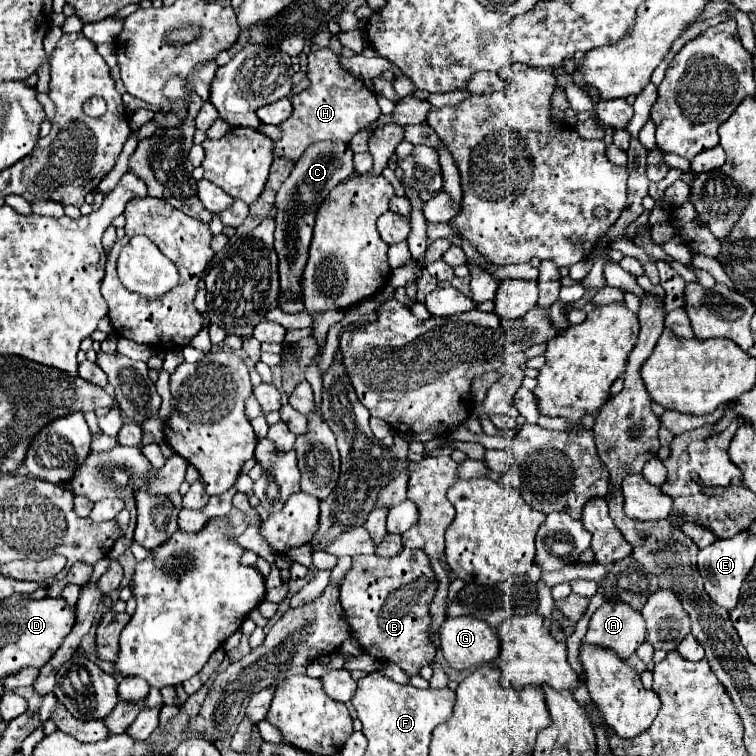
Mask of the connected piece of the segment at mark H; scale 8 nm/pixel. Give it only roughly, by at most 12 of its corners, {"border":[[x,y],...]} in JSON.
{"border":[[329,47],[307,55],[273,155],[297,163],[379,117],[377,95]]}

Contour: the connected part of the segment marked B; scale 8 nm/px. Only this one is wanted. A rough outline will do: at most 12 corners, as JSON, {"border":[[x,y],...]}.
{"border":[[423,549],[355,555],[351,635],[407,675],[435,659]]}

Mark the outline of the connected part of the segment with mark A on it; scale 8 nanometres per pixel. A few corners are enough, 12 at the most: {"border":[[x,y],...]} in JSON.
{"border":[[623,601],[591,615],[583,643],[627,659],[645,641],[645,621]]}

